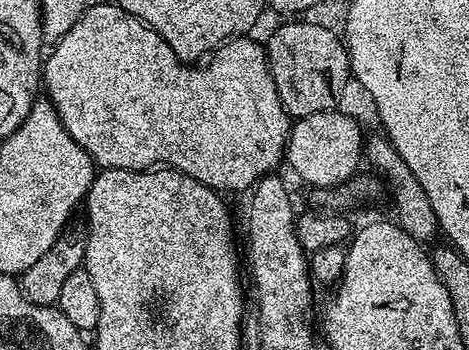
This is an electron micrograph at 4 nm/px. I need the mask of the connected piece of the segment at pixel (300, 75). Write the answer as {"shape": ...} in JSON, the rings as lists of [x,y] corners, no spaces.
{"shape":[[[288,19],[266,40],[270,75],[274,75],[274,87],[282,107],[286,107],[289,117],[299,119],[306,115],[318,115],[330,111],[341,103],[340,96],[350,85],[348,48],[344,46],[341,34],[316,21],[308,19]]]}

